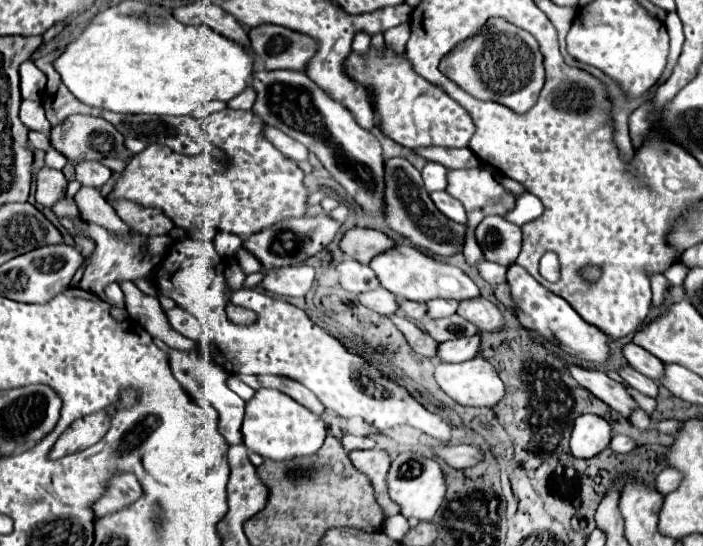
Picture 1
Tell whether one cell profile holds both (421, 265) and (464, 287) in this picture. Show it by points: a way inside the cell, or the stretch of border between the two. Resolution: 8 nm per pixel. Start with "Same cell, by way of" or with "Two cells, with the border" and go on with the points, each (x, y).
Same cell, by way of (460, 278)

